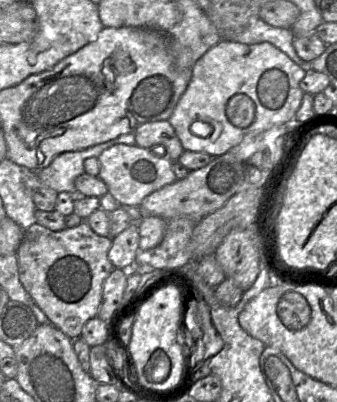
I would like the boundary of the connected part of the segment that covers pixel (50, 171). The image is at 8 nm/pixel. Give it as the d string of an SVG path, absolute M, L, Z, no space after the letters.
M135 133L121 135L107 142L97 144L81 151L64 152L58 155L52 163L41 169L33 170L38 173L41 181L57 193L72 193L74 201L86 197L81 194L75 186L75 179L85 172L84 161L91 157L99 157L99 155L107 148L115 144L136 145Z

